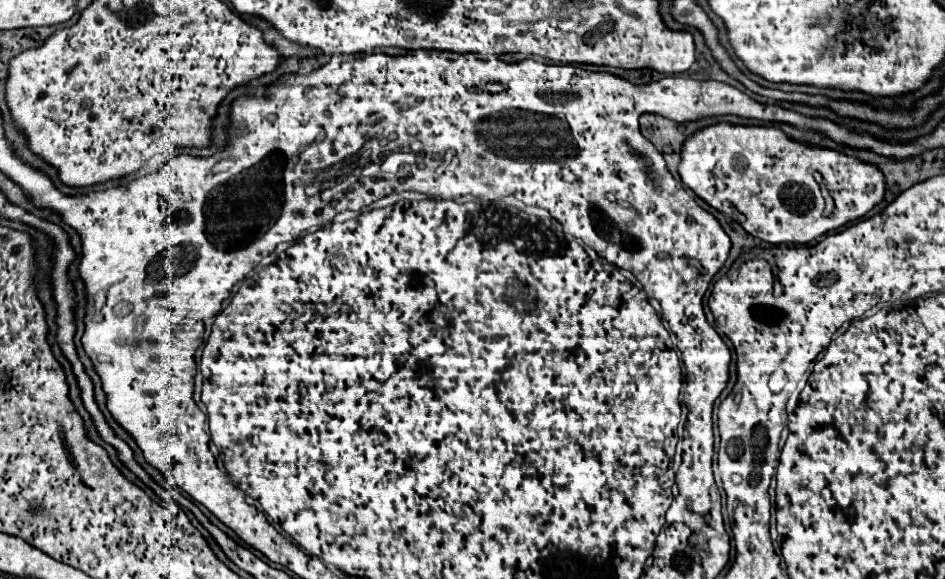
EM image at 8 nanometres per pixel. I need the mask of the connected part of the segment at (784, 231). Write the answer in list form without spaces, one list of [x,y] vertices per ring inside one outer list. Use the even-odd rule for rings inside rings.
[[[728,122],[704,126],[686,136],[680,152],[678,174],[696,196],[700,196],[704,202],[708,202],[722,214],[730,216],[732,220],[740,222],[748,234],[770,244],[808,244],[830,230],[862,218],[878,202],[882,202],[886,194],[886,178],[878,166],[870,162],[860,162],[858,158],[848,156],[840,150],[788,138],[776,126],[744,126]],[[810,170],[822,174],[824,184],[834,198],[836,208],[832,216],[824,216],[824,198]]]

